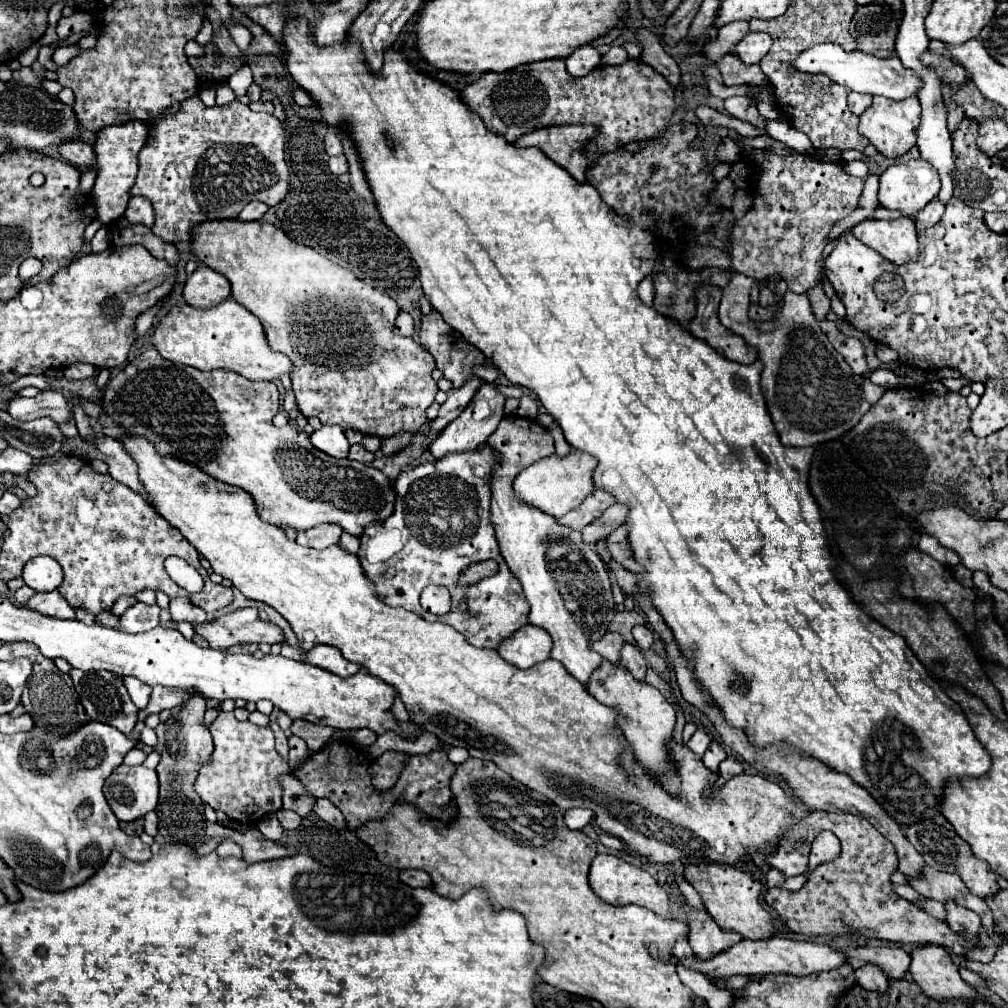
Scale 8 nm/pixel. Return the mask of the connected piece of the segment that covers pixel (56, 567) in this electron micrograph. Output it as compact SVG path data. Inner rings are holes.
M40 555L24 565L22 579L34 591L52 591L62 581L62 569L56 559L48 555Z

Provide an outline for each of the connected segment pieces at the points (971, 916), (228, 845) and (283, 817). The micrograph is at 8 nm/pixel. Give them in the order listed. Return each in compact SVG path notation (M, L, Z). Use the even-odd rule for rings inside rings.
M948 901L946 909L948 909L946 923L952 927L952 931L962 933L966 939L970 939L972 943L976 943L980 927L982 927L978 913L970 911L970 909L962 907L962 905L956 905L954 901Z
M222 841L218 847L216 847L216 853L218 857L226 859L226 857L242 857L242 849L240 845L236 845L234 841Z
M280 809L276 815L278 815L278 821L284 829L296 829L302 821L302 817L298 813L292 813L292 811L286 811L286 809Z

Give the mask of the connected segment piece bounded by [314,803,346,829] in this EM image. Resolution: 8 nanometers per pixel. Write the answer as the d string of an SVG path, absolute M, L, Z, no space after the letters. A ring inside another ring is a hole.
M328 803L328 807L314 807L314 813L316 813L322 821L326 821L328 825L332 825L332 827L336 827L336 829L344 829L344 827L346 827L342 813L340 813L332 803Z

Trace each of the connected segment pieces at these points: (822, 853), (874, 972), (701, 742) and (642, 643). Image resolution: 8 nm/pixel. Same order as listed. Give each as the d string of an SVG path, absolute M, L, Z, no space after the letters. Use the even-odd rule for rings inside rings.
M822 831L811 846L809 856L810 872L816 865L834 860L840 853L840 841L831 831Z
M864 965L860 969L854 971L856 975L856 983L868 991L878 991L878 993L884 993L888 989L888 979L884 977L884 973L874 967L874 965Z
M696 729L696 733L694 733L692 739L688 741L688 747L690 747L698 757L704 755L704 751L708 749L708 745L710 745L710 737L704 733L704 729Z
M644 625L634 627L634 629L632 629L632 635L634 635L634 639L636 639L636 645L638 645L642 651L650 649L652 643L654 643L654 635L652 635L652 631L650 631L648 627L644 627Z

